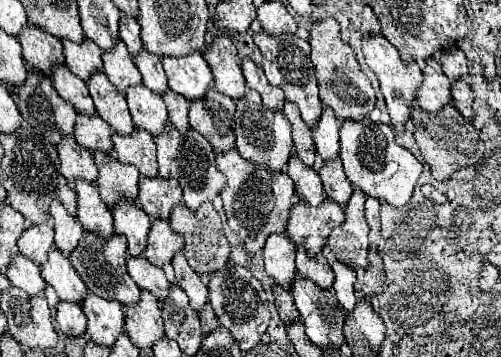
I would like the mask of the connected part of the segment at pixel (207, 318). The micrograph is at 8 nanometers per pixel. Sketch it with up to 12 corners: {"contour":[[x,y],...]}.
{"contour":[[210,304],[198,312],[204,336],[220,326]]}

